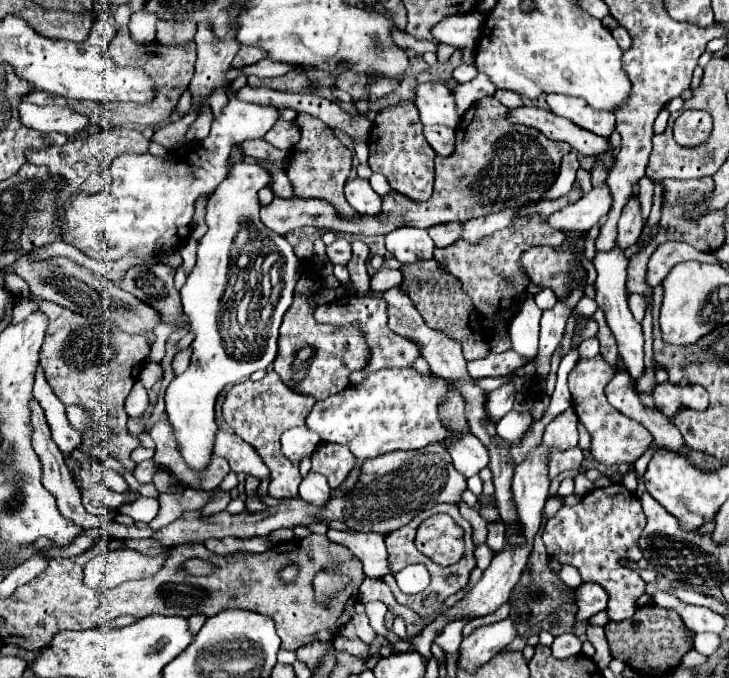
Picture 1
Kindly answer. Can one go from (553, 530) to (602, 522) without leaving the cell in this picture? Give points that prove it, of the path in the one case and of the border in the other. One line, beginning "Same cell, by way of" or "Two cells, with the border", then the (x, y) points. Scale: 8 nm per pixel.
Same cell, by way of (564, 540), (601, 523)

